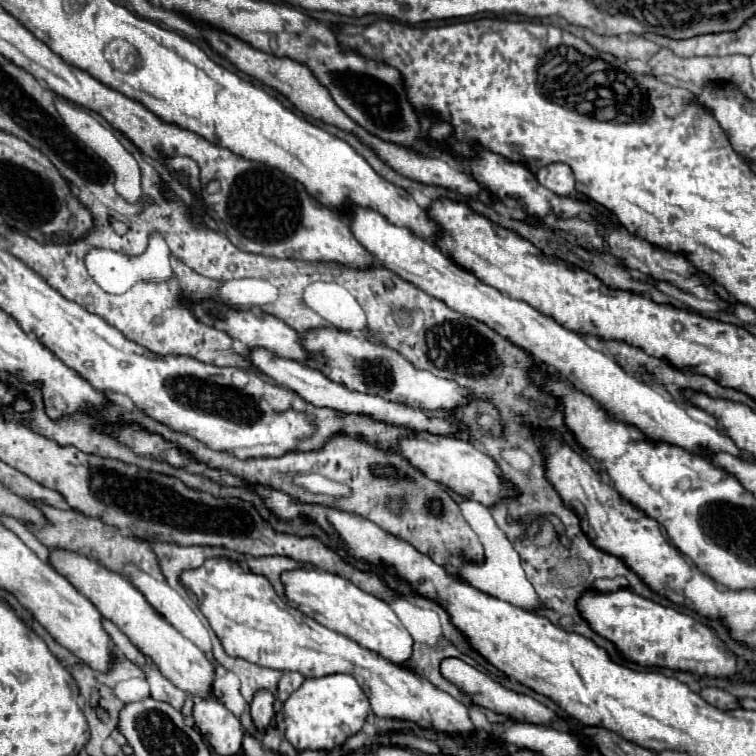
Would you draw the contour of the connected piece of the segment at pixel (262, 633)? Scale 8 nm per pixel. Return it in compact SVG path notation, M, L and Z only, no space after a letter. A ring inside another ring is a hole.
M206 559L202 567L184 571L182 583L196 593L200 611L220 637L228 655L270 669L300 671L304 677L348 673L364 689L376 717L410 721L420 729L432 729L452 737L468 737L474 733L474 723L462 701L440 691L416 671L396 665L386 657L356 645L356 641L316 623L298 609L292 609L274 593L266 577L250 573L248 567L242 569L228 559Z

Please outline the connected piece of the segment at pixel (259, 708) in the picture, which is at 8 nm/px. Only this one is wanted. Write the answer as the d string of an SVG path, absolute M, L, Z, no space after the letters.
M258 691L250 703L250 715L258 731L268 731L274 717L274 695L270 691Z

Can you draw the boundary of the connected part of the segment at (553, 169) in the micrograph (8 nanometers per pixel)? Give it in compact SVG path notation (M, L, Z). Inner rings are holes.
M564 163L546 165L544 169L540 169L536 173L536 177L546 189L554 191L556 195L572 195L574 193L574 173Z

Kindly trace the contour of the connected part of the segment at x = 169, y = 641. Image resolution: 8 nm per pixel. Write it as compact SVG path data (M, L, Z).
M50 551L50 563L84 597L88 597L96 605L96 609L102 613L102 617L116 623L118 629L122 633L126 633L128 639L146 657L150 657L156 663L156 667L160 669L160 673L166 679L170 679L178 689L182 689L182 691L186 691L186 693L190 693L194 697L202 697L202 699L212 697L214 665L206 659L202 649L198 649L192 641L182 637L182 633L178 629L174 629L166 619L162 619L152 609L152 605L144 599L144 595L138 589L134 589L124 577L104 569L102 565L98 565L96 561L92 561L92 559L84 557L84 555L70 553L70 551Z

